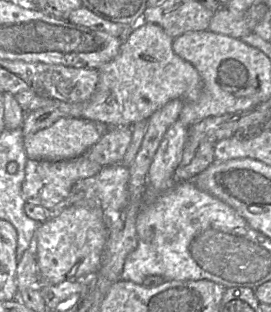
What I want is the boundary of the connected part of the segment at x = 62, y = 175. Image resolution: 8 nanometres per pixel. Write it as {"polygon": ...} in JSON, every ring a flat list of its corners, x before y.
{"polygon":[[110,127,94,145,77,157,62,161,28,159,22,184,23,198,28,203,52,209,69,196,72,187,79,180,95,176,104,166,122,164,122,159,131,138,132,127]]}

